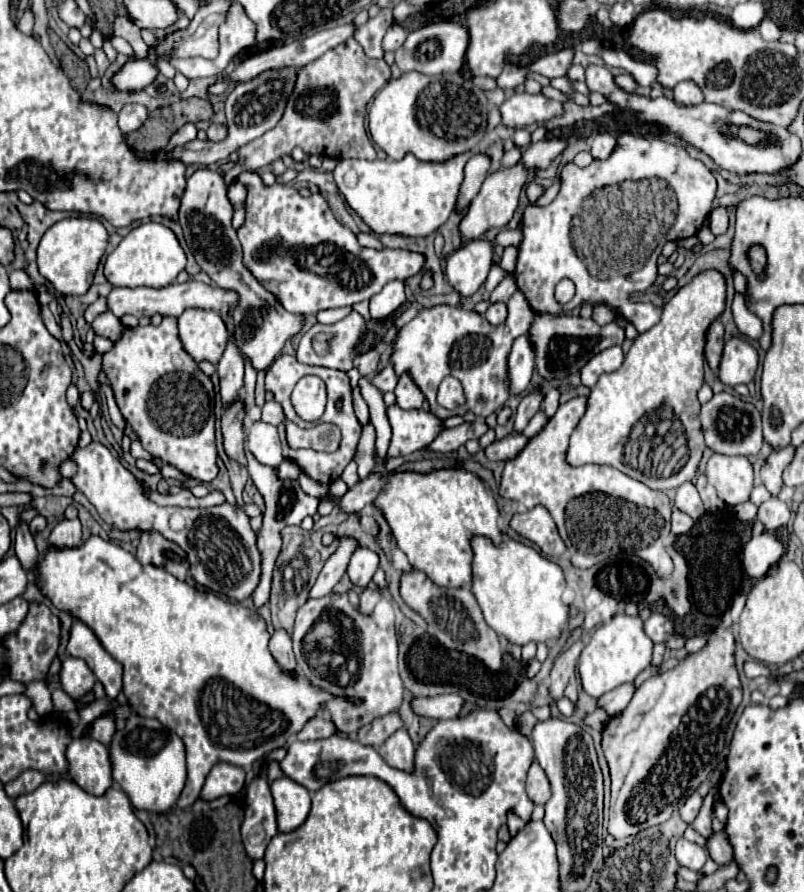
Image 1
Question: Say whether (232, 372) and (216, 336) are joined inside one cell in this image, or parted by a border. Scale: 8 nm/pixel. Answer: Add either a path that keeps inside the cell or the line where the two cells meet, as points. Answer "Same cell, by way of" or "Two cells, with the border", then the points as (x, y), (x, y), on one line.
Two cells, with the border (216, 365), (218, 365), (220, 359), (223, 357), (223, 352), (227, 347), (228, 337), (231, 334)

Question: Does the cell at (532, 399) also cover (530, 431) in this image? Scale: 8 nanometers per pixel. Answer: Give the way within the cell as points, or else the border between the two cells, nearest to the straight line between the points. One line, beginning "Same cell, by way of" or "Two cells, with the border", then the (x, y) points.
Two cells, with the border (523, 433), (525, 431), (525, 428), (529, 425), (531, 418), (533, 418), (533, 416), (535, 416), (535, 414), (540, 409), (542, 409)

